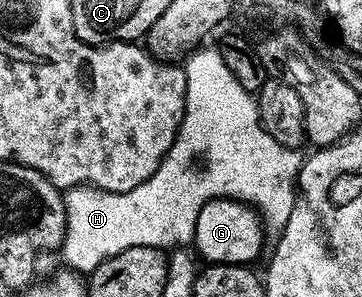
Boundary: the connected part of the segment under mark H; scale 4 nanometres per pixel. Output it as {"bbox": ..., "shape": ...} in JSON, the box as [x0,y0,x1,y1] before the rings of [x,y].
{"bbox":[62,48,302,276],"shape":[[[200,48],[189,54],[183,63],[184,75],[186,76],[186,85],[184,85],[184,121],[181,122],[180,130],[176,133],[174,144],[169,148],[168,154],[164,157],[163,162],[160,163],[160,167],[154,172],[154,176],[150,180],[138,184],[138,188],[134,188],[130,192],[106,192],[105,190],[98,189],[96,186],[87,185],[74,186],[64,194],[66,232],[64,233],[62,255],[64,254],[63,265],[67,269],[81,276],[88,276],[91,275],[93,270],[98,268],[98,264],[102,264],[106,260],[118,256],[118,252],[126,252],[126,248],[138,248],[139,246],[154,246],[157,248],[187,247],[196,236],[198,212],[202,212],[204,205],[215,198],[233,198],[236,202],[248,203],[249,206],[259,211],[261,215],[272,214],[272,228],[283,228],[287,223],[287,218],[294,209],[298,191],[297,178],[300,175],[300,167],[302,165],[301,151],[291,146],[282,145],[270,132],[266,132],[266,128],[260,122],[260,113],[256,107],[256,98],[253,91],[242,88],[242,84],[238,84],[234,72],[230,72],[230,68],[224,63],[224,55],[219,49],[204,49]]]}

